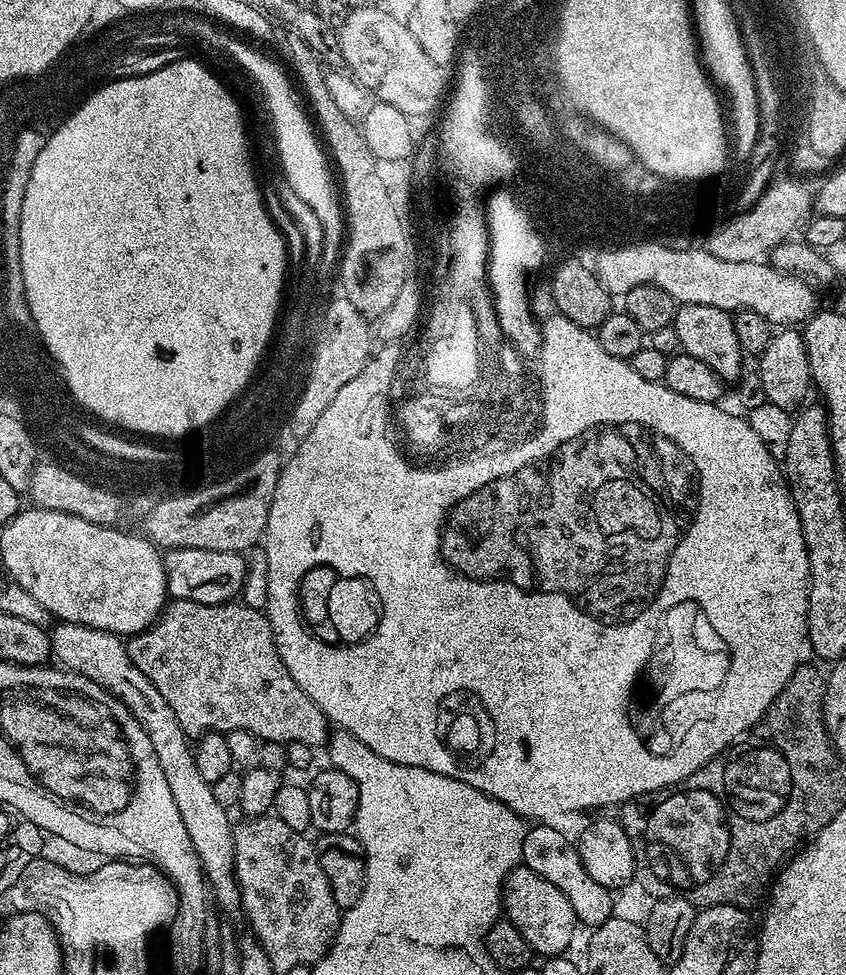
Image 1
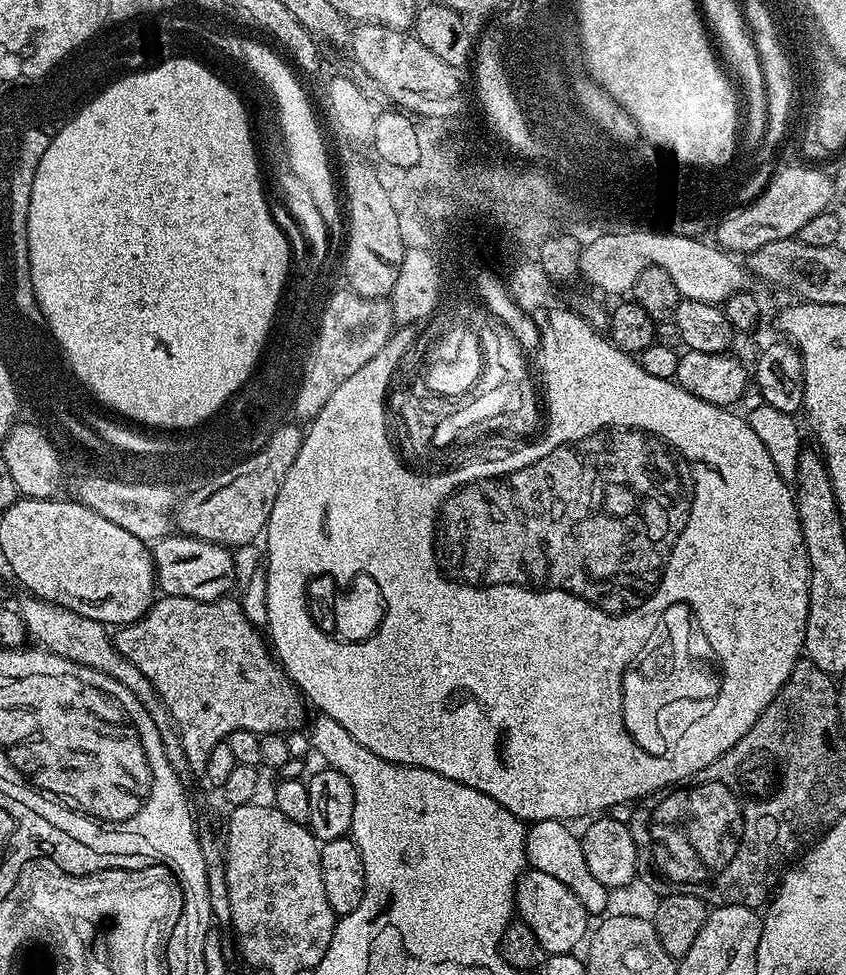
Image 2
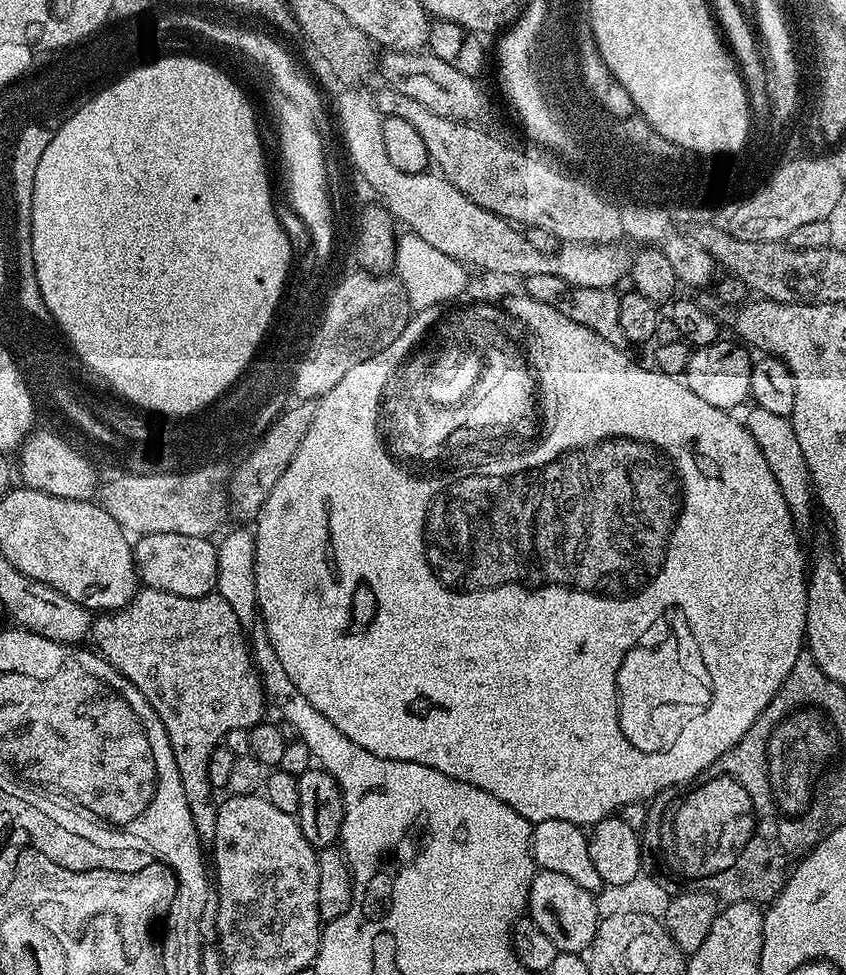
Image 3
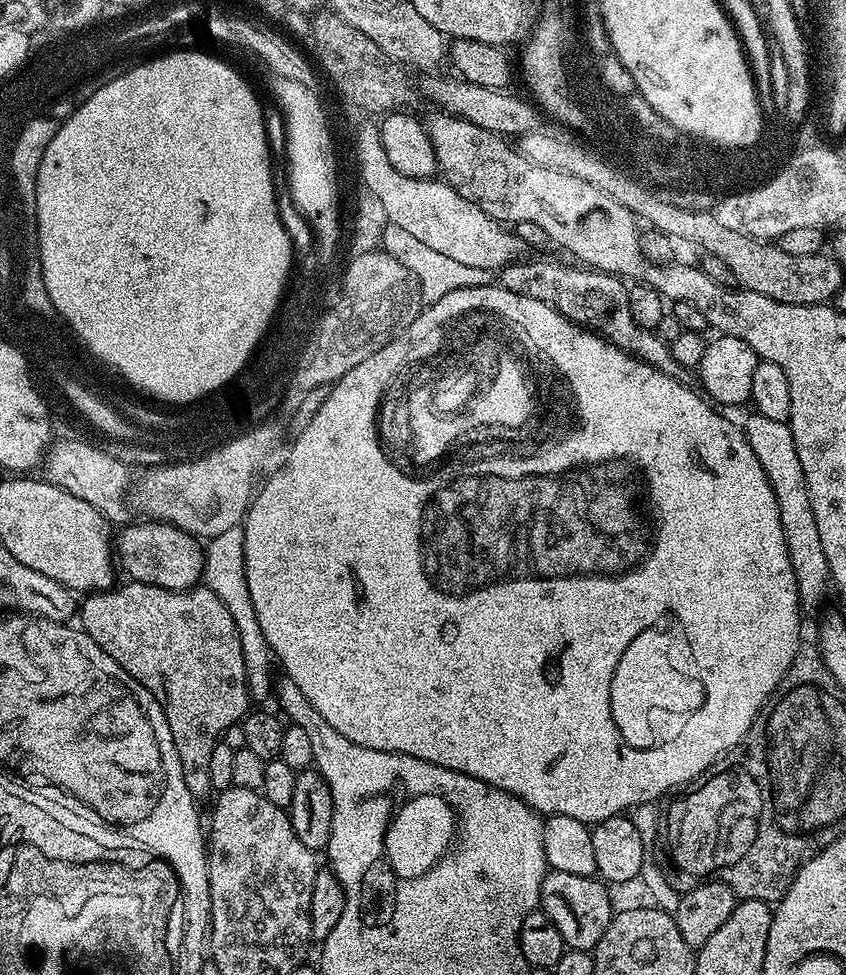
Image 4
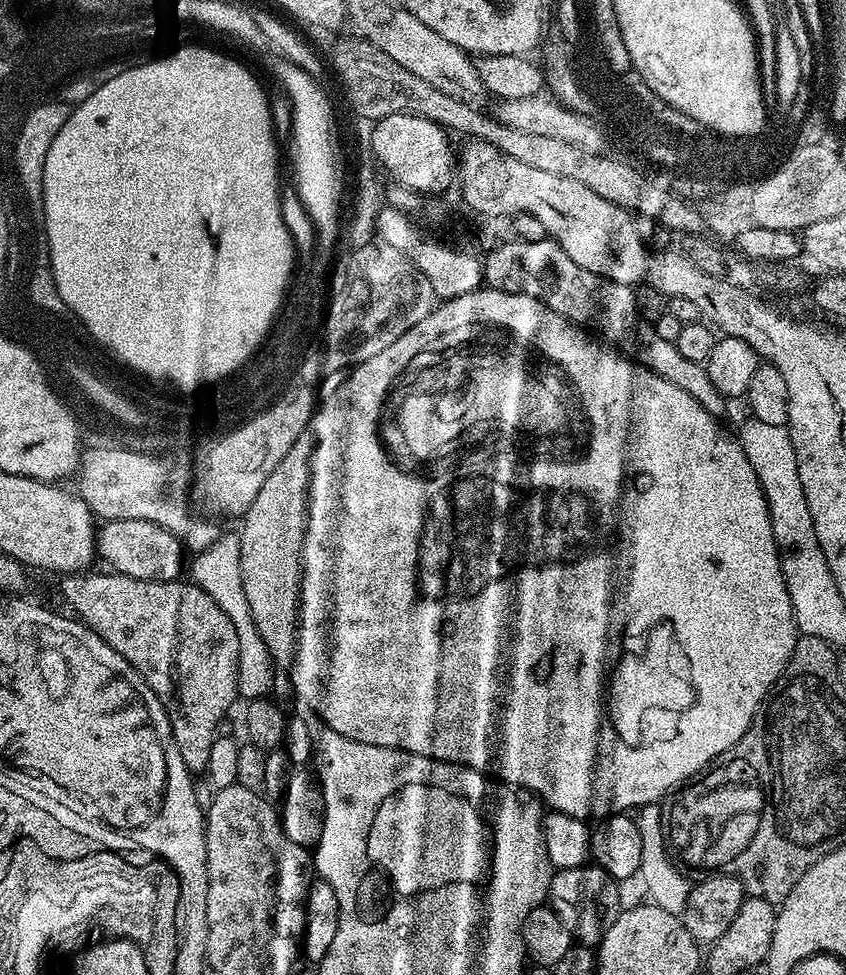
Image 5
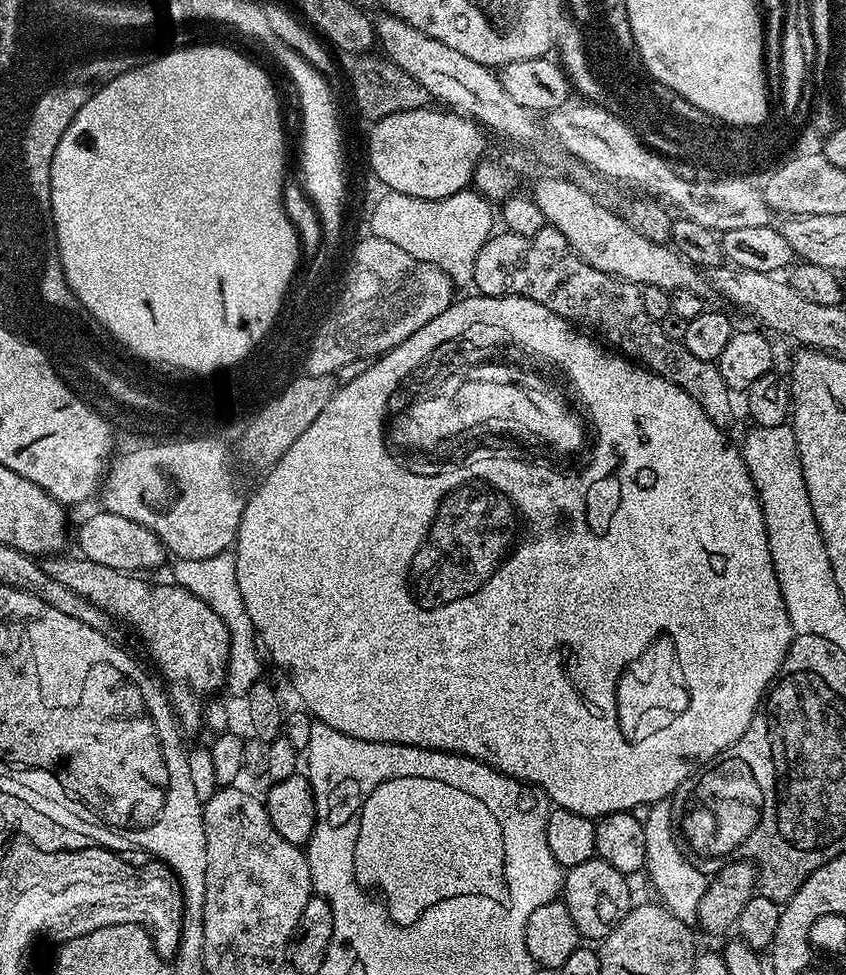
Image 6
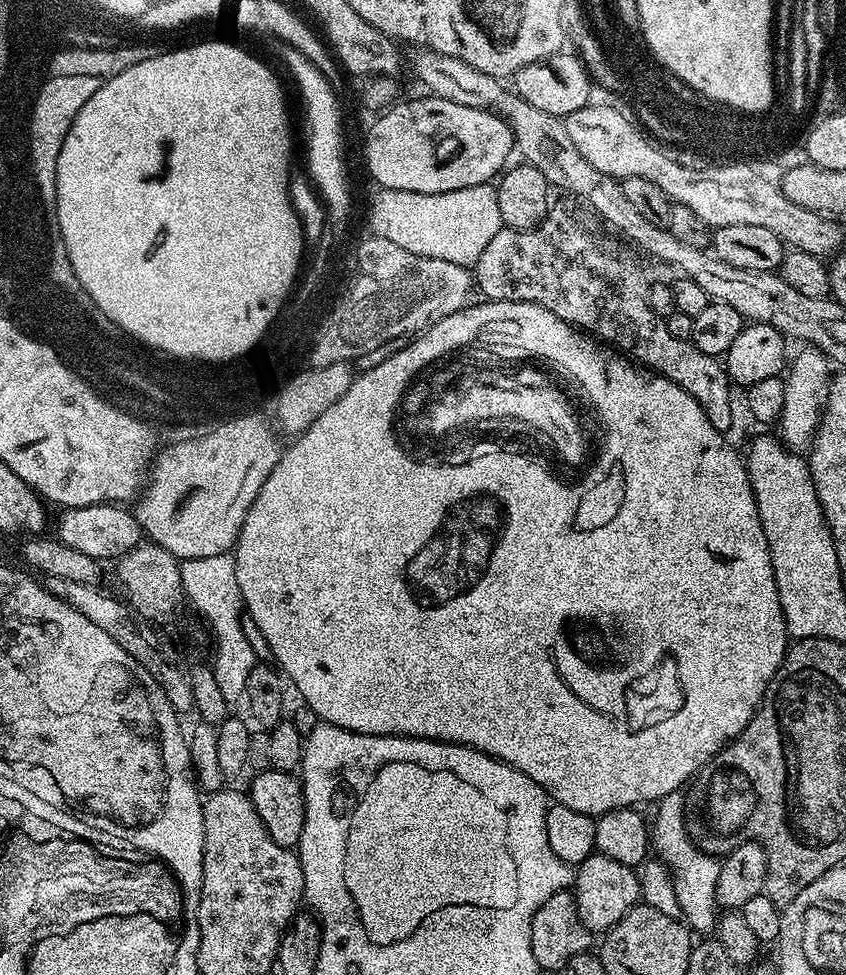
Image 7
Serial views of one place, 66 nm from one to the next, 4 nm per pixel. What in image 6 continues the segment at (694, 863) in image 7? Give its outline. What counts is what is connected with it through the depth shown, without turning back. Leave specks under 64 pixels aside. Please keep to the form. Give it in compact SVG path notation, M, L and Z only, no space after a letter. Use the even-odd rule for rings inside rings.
M669 799L659 800L649 805L643 829L646 839L646 862L644 870L649 883L659 898L659 901L668 908L676 918L679 918L688 927L697 925L698 904L702 900L707 884L707 875L703 875L698 869L687 862L687 855L681 850L676 827L672 821L672 804Z

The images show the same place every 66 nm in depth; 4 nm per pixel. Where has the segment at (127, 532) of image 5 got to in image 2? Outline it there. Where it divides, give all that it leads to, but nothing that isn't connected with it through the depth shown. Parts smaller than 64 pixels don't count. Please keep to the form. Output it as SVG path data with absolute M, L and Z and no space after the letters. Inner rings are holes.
M169 534L151 545L152 565L156 571L157 589L165 596L181 596L195 600L218 600L229 595L234 585L236 568L232 565L233 553L223 544L211 544L193 536Z

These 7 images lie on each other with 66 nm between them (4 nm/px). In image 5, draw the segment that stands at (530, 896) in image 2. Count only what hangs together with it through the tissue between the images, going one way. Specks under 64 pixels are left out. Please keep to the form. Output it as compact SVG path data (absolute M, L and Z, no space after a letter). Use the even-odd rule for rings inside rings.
M595 866L582 868L562 868L552 873L548 900L554 914L570 930L573 941L584 946L599 945L600 937L610 930L610 926L620 917L618 881L606 870Z

